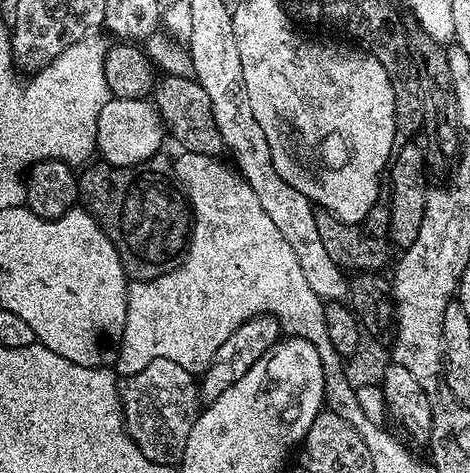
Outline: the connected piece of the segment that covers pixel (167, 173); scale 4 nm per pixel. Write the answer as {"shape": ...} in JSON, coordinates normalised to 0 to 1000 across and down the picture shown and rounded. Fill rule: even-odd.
{"shape":[[[332,326],[274,355],[247,355],[219,342],[211,342],[204,355],[183,355],[166,366],[168,423],[215,478],[232,512],[240,512],[272,586],[281,594],[323,592],[370,571],[396,535],[411,459],[396,412],[372,378],[366,340],[353,338],[347,326]]]}

